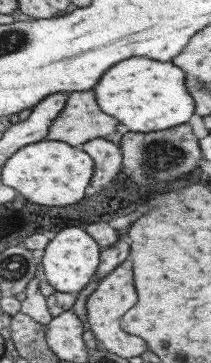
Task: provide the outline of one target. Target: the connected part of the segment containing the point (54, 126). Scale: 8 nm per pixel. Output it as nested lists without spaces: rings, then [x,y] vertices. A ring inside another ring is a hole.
[[[91,90],[71,92],[66,105],[52,120],[44,139],[78,147],[93,138],[112,135],[115,126],[115,118],[107,116],[96,106]]]

